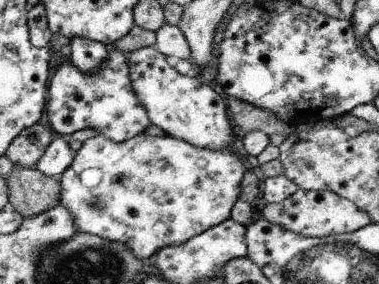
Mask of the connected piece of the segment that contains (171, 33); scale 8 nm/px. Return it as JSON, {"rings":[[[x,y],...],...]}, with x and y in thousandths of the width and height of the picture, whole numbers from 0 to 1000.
{"rings":[[[443,81],[427,85],[406,113],[409,148],[406,165],[412,180],[420,180],[427,194],[435,194],[449,215],[464,208],[485,208],[499,218],[504,243],[522,264],[528,243],[507,201],[501,201],[499,158],[491,151],[480,113],[470,95],[449,88]]]}

